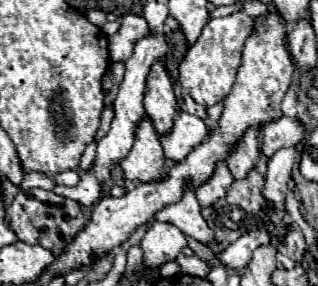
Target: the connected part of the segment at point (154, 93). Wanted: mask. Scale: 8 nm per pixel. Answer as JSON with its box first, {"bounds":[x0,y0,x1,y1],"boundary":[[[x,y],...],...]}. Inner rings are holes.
{"bounds":[143,62,177,136],"boundary":[[[161,62],[153,66],[147,78],[147,92],[143,100],[147,116],[153,120],[159,136],[165,136],[173,128],[173,118],[177,112],[177,100],[173,96],[171,78]]]}

